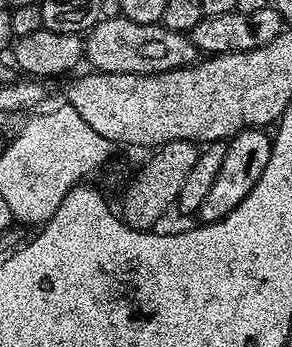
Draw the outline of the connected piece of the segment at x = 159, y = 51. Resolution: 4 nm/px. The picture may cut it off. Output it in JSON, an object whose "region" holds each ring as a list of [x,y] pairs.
{"region":[[[119,16],[101,18],[84,38],[84,58],[93,71],[102,74],[161,74],[193,65],[198,51],[188,34],[167,30],[163,24],[134,24]]]}

